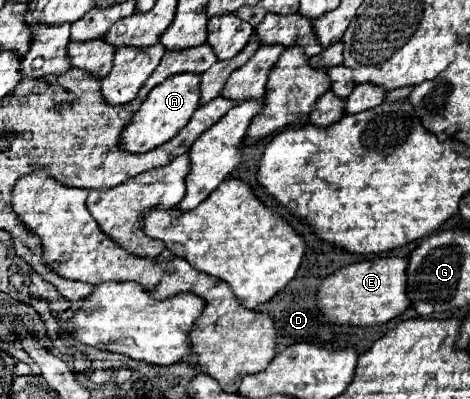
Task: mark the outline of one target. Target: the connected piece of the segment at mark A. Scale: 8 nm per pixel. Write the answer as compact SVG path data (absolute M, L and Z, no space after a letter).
M180 72L176 76L168 76L148 94L138 112L132 116L132 120L124 128L124 138L120 144L128 152L148 152L174 138L188 124L188 120L198 108L200 108L200 74Z

